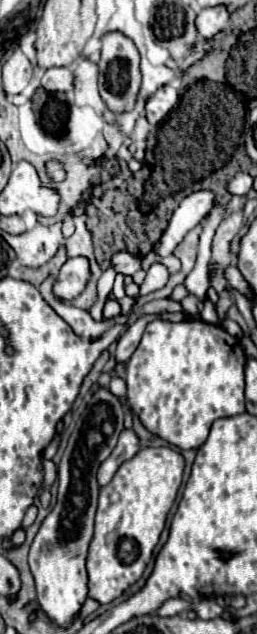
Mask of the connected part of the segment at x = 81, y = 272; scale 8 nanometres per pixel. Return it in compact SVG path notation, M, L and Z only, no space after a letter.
M82 256L68 258L58 274L58 280L54 282L54 290L52 290L54 296L60 300L76 298L84 290L88 276L90 276L90 268L86 258Z

